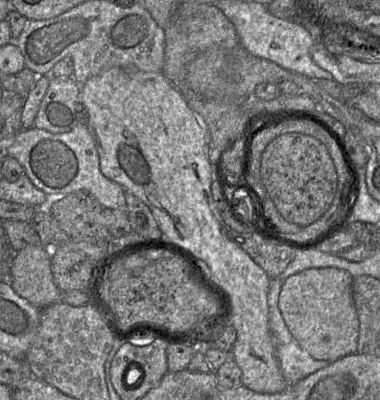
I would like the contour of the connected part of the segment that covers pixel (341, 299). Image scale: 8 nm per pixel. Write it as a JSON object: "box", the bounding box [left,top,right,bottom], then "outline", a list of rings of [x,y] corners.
{"box":[278,267,359,362],"outline":[[[334,267],[311,268],[288,277],[278,307],[290,334],[316,360],[334,362],[357,353],[359,321],[353,300],[354,277]]]}

